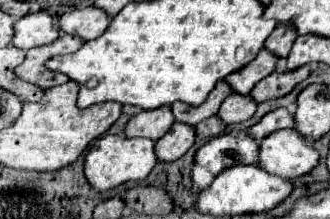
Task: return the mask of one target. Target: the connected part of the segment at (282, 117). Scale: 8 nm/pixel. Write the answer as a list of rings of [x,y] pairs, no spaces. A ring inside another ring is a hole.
[[[282,107],[282,109],[276,109],[276,111],[270,111],[268,115],[264,115],[254,127],[250,127],[250,135],[260,141],[264,139],[266,135],[278,131],[278,129],[286,129],[286,127],[292,127],[294,125],[294,117]]]

